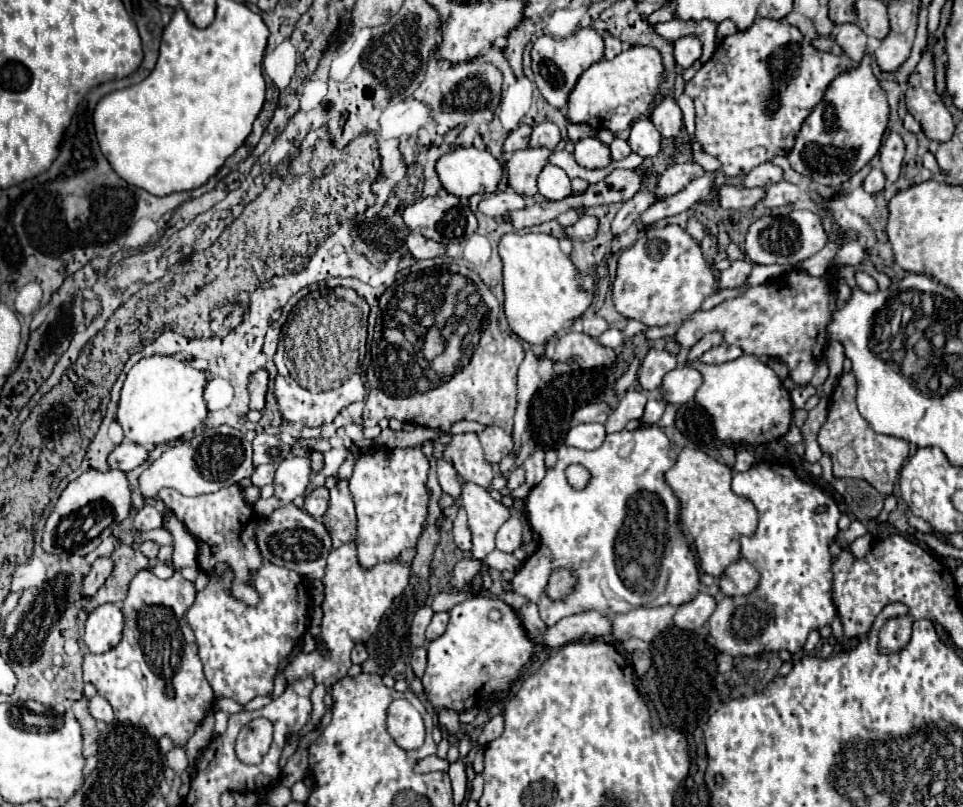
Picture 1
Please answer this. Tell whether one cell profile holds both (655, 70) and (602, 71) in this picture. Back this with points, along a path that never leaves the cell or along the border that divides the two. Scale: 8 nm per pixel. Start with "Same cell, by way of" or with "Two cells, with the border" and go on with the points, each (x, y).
Same cell, by way of (649, 71)

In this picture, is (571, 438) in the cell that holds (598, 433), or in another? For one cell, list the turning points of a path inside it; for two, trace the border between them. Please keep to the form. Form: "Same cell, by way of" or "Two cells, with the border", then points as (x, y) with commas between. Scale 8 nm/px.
Same cell, by way of (598, 430)

